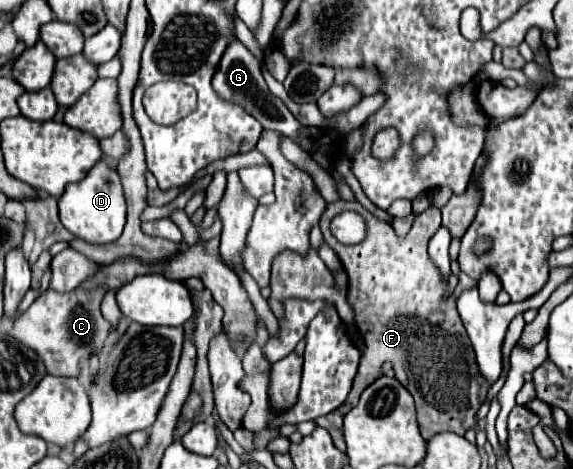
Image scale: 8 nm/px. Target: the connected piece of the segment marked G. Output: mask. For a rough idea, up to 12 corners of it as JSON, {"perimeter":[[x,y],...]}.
{"perimeter":[[241,41],[221,57],[211,85],[265,129],[297,137],[301,123],[271,95]]}

